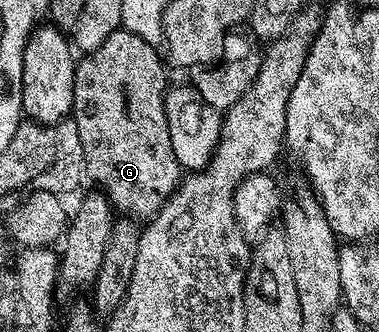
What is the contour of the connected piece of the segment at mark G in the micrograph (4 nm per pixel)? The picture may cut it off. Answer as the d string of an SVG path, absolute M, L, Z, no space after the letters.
M119 28L116 32L112 32L112 36L108 36L108 40L104 40L104 44L100 44L100 48L89 51L82 58L79 57L74 68L74 108L72 111L72 121L76 124L76 132L80 132L80 148L84 148L84 160L86 161L85 177L89 181L91 178L95 182L93 185L105 194L110 205L119 215L129 216L134 220L149 220L153 218L159 208L169 198L175 197L176 191L180 186L180 179L184 174L182 167L178 165L176 156L172 152L172 136L168 136L168 116L164 112L164 100L166 99L168 89L165 65L167 66L167 63L164 61L163 55L155 43Z

